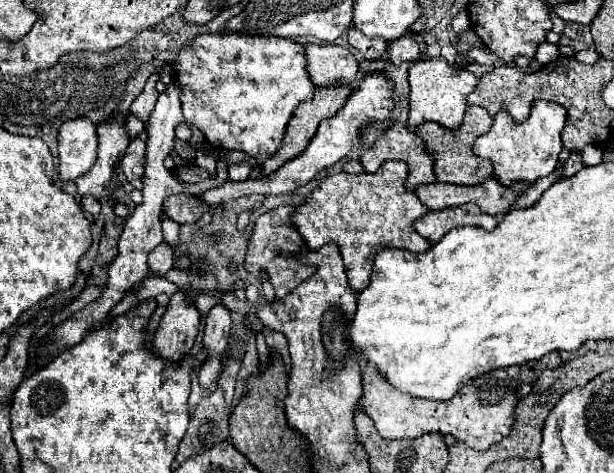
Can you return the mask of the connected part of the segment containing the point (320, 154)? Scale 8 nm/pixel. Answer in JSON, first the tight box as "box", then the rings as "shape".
{"box":[199,72,393,206],"shape":[[[373,72],[369,76],[365,76],[365,80],[361,82],[361,86],[357,90],[353,90],[353,94],[347,98],[347,104],[337,110],[331,118],[325,118],[317,130],[317,134],[313,136],[313,140],[309,142],[309,146],[303,150],[303,154],[299,154],[299,158],[293,158],[291,162],[285,162],[277,172],[259,176],[259,178],[249,178],[243,182],[223,182],[221,186],[209,188],[207,192],[199,194],[199,200],[209,204],[209,206],[223,206],[231,200],[237,200],[241,196],[249,196],[249,194],[289,194],[293,190],[297,190],[299,186],[305,186],[319,170],[329,168],[331,164],[339,162],[341,158],[345,158],[347,154],[351,154],[353,150],[359,148],[359,130],[369,122],[369,120],[385,120],[389,118],[389,114],[393,112],[393,82],[389,78],[385,78],[383,72]]]}

